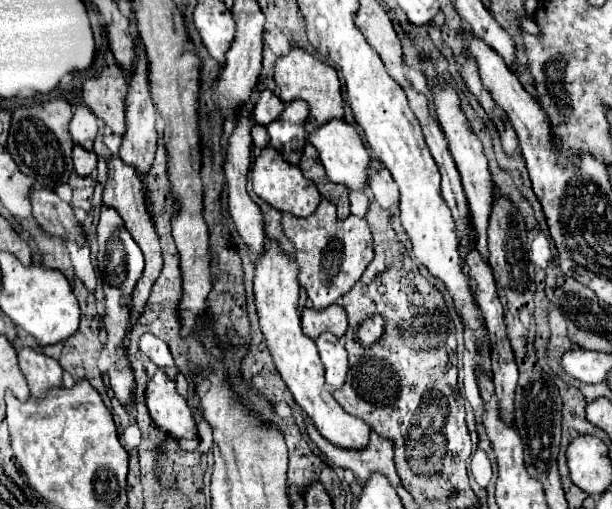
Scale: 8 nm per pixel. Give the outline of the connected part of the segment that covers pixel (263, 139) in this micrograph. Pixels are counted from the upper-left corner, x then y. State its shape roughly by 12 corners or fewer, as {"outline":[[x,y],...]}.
{"outline":[[254,124],[252,142],[256,148],[268,146],[268,132],[262,124]]}

